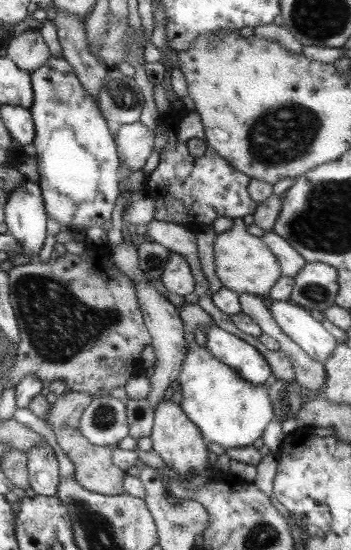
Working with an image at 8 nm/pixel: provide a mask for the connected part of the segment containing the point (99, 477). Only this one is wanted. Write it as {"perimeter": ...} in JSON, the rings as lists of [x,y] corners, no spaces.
{"perimeter":[[[64,391],[51,404],[51,410],[45,419],[47,427],[53,430],[59,449],[67,456],[74,467],[73,479],[87,491],[101,495],[121,495],[124,493],[123,478],[125,472],[111,463],[112,447],[96,446],[81,436],[78,421],[81,412],[91,403],[92,395]]]}

